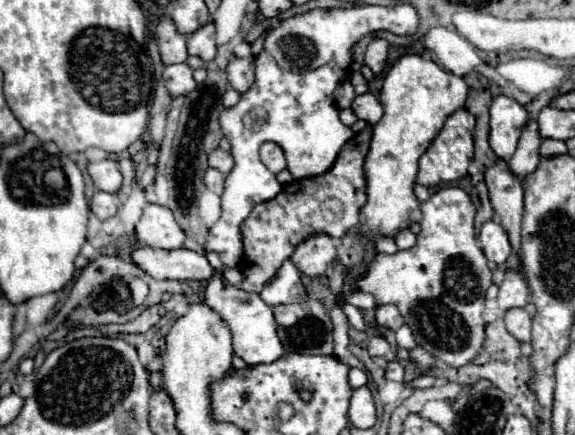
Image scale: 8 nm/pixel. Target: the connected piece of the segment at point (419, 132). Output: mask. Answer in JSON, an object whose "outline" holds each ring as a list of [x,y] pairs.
{"outline":[[[416,54],[402,56],[392,70],[386,74],[380,104],[384,116],[374,124],[368,156],[364,162],[366,178],[366,202],[360,208],[360,222],[356,234],[374,242],[380,236],[394,238],[400,230],[410,228],[410,224],[420,222],[420,202],[414,196],[414,184],[418,174],[418,158],[432,144],[444,120],[464,108],[468,88],[464,78],[444,72],[436,62],[426,60]]]}

